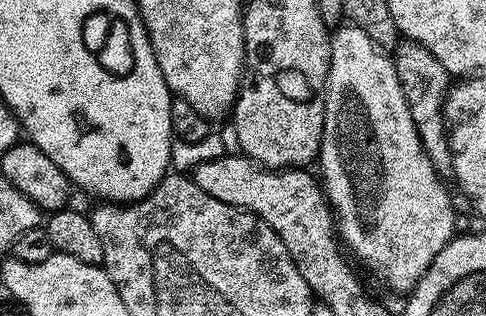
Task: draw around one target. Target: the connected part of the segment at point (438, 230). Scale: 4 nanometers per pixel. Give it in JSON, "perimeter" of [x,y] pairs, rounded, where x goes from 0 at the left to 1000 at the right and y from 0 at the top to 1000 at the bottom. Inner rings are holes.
{"perimeter":[[[698,82],[679,104],[681,180],[677,184],[677,234],[673,237],[673,294],[669,297],[669,386],[665,389],[665,446],[656,465],[652,522],[665,541],[660,557],[660,595],[669,611],[675,642],[685,661],[687,693],[693,699],[693,734],[704,769],[718,788],[720,807],[741,823],[763,861],[774,861],[800,908],[813,924],[844,927],[858,905],[858,892],[883,854],[891,816],[907,804],[907,791],[938,744],[936,658],[928,649],[928,620],[912,585],[914,560],[883,513],[883,487],[866,462],[866,437],[858,424],[858,405],[850,399],[850,373],[842,364],[842,335],[833,323],[833,297],[825,297],[825,259],[817,259],[817,222],[811,187],[790,155],[778,152],[751,108],[751,95],[728,82]]]}

